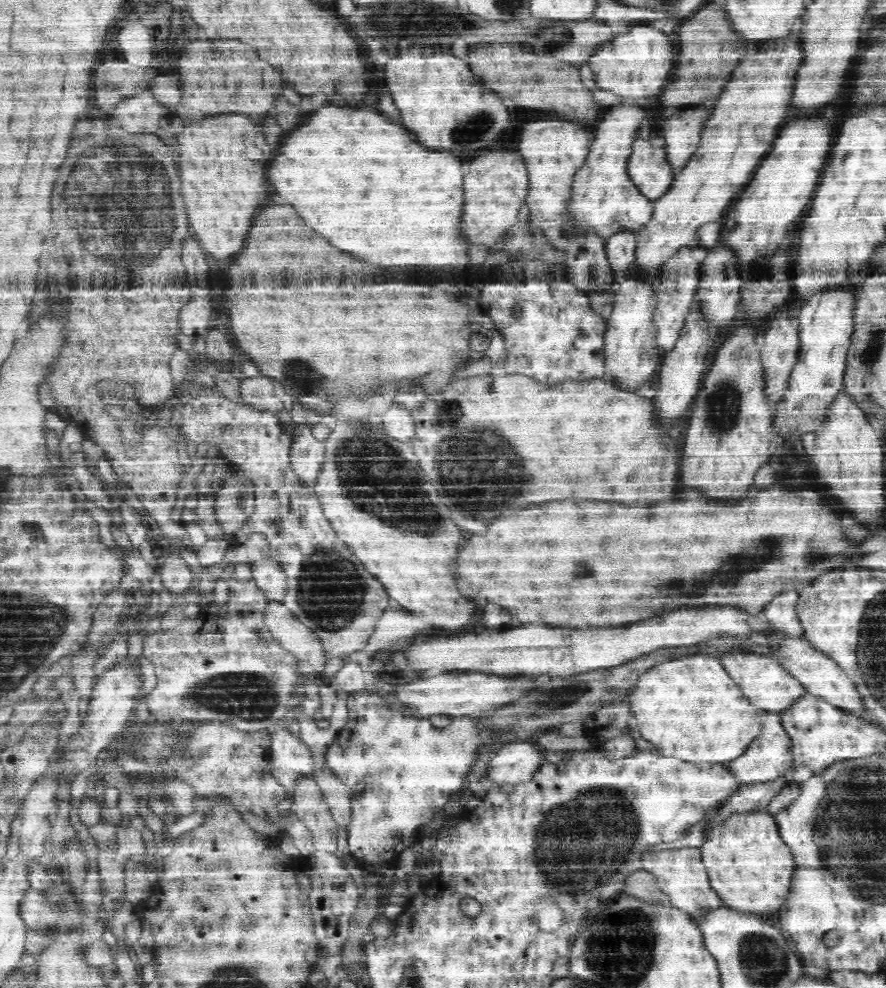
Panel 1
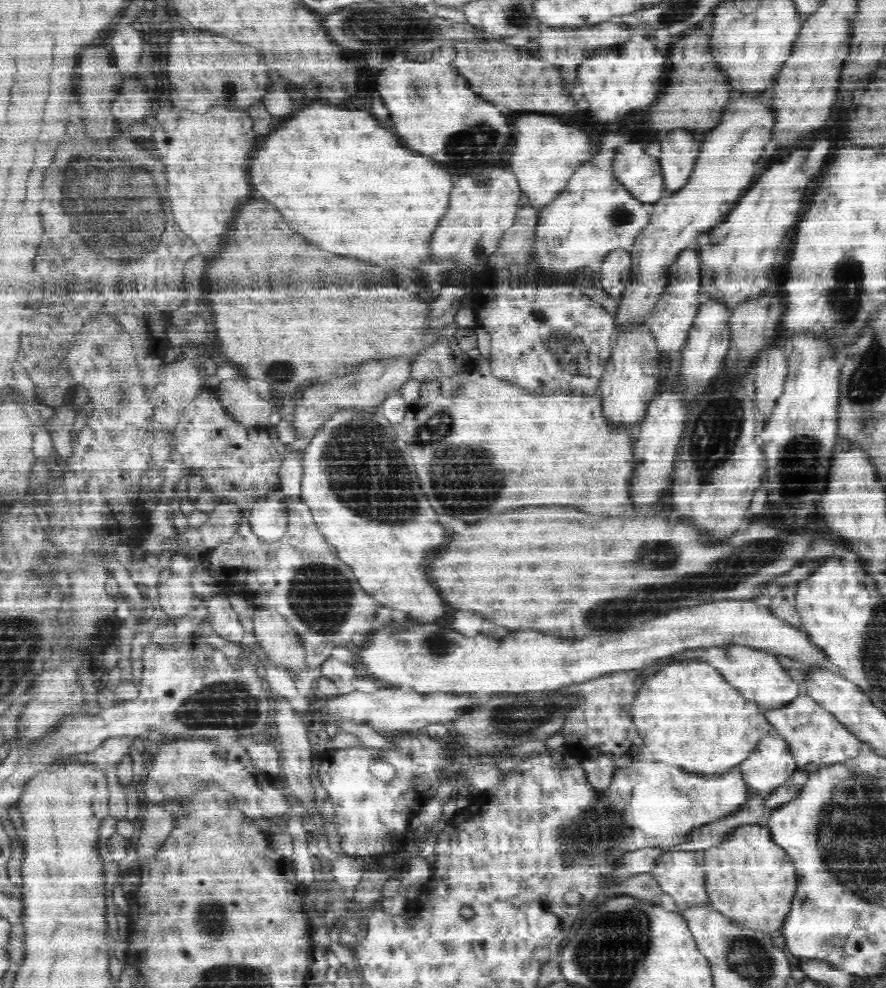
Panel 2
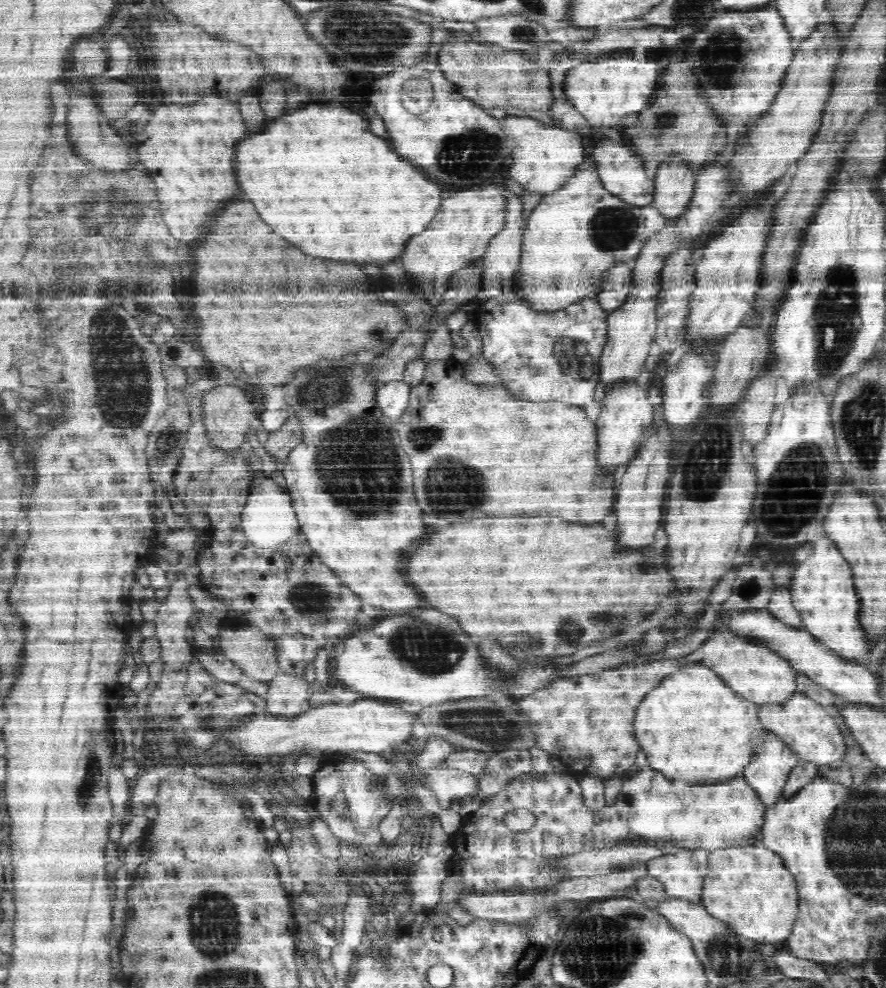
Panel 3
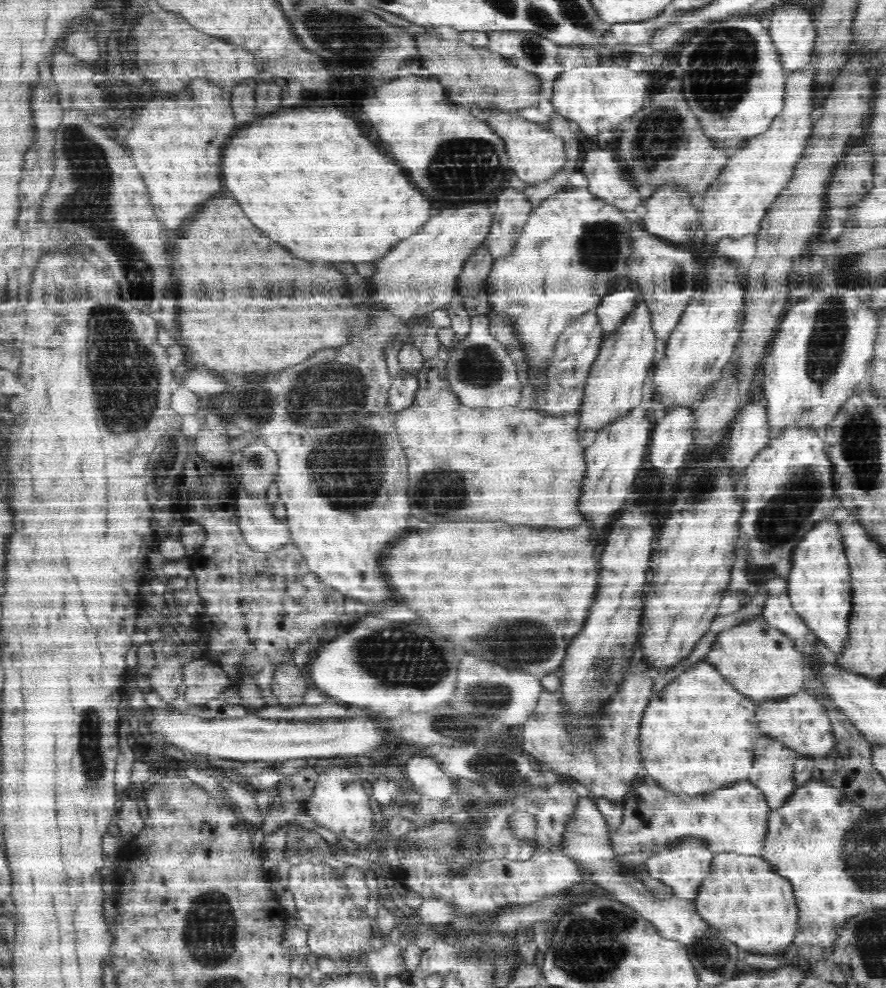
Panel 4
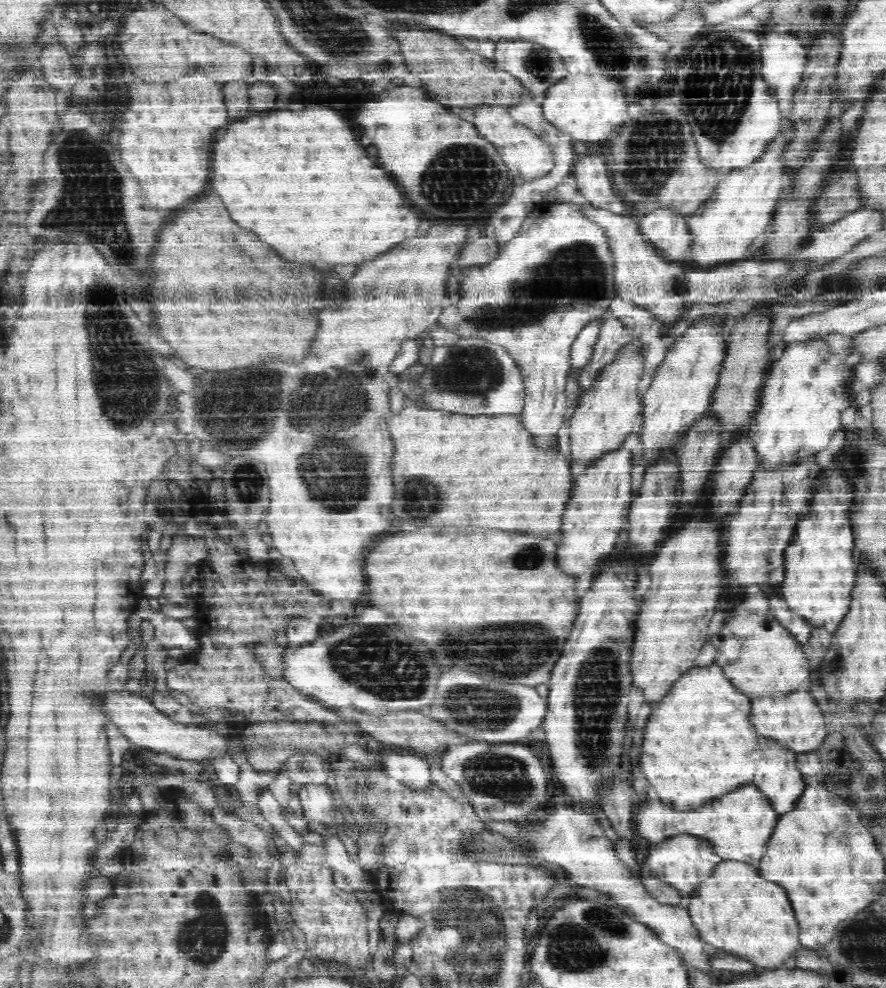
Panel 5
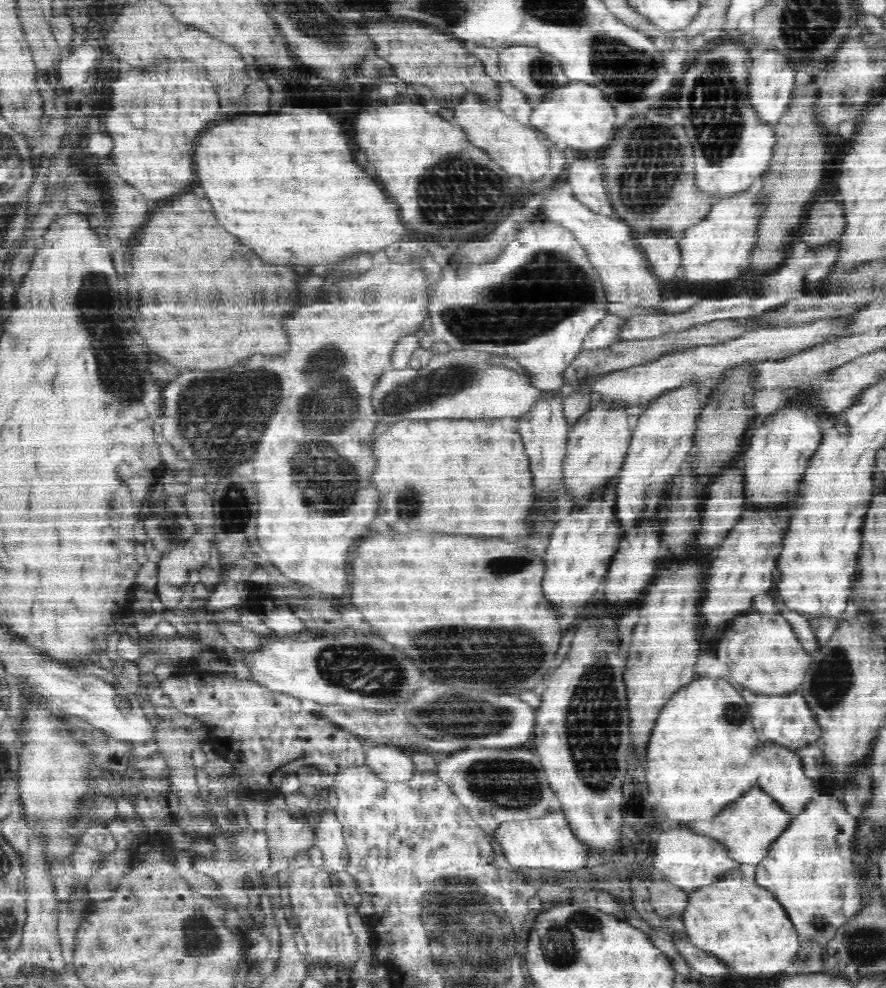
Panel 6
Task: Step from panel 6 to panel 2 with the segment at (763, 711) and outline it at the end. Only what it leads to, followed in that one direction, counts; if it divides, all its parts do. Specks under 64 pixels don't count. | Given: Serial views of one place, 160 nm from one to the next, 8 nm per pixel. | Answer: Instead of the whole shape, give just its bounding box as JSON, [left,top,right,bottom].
[766,692,868,774]

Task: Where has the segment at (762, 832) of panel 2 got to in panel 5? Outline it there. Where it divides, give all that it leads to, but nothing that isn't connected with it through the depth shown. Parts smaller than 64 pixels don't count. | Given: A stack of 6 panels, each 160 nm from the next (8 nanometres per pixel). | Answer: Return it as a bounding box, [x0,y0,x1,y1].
[686,859,799,971]

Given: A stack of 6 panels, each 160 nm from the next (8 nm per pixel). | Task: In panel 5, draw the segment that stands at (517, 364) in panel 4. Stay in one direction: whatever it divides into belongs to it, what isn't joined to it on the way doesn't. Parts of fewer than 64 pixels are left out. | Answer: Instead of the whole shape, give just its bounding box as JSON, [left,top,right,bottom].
[570,319,599,378]

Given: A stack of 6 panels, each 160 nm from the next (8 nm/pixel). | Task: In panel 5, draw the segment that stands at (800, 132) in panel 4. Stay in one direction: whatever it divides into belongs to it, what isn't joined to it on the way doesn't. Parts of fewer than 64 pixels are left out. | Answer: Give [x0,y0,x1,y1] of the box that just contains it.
[688,122,796,267]

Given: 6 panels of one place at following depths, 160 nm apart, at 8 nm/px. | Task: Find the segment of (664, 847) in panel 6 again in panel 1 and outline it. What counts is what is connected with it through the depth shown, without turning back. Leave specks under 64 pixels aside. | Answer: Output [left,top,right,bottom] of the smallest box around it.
[652,848,730,920]

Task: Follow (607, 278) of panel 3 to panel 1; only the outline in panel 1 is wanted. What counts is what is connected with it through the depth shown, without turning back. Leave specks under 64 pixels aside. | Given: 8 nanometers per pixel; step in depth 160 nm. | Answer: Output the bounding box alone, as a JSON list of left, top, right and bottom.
[606,228,638,282]

